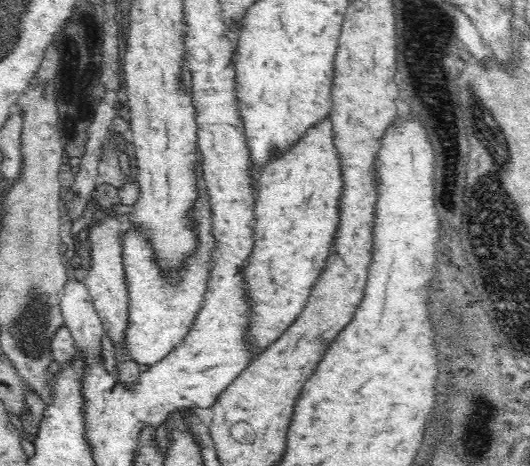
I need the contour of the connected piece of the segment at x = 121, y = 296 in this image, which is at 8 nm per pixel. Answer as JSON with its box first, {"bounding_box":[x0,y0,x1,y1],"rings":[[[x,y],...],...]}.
{"bounding_box":[83,217,140,387],"rings":[[[119,217],[102,218],[92,225],[89,231],[91,245],[91,266],[87,276],[83,279],[91,299],[94,300],[94,307],[102,320],[105,338],[114,340],[114,351],[118,358],[118,377],[115,378],[117,387],[127,386],[139,380],[140,369],[133,361],[129,361],[129,354],[125,353],[123,337],[128,327],[128,290],[125,282],[125,271],[123,262],[123,249],[121,234],[124,232],[124,223]]]}

